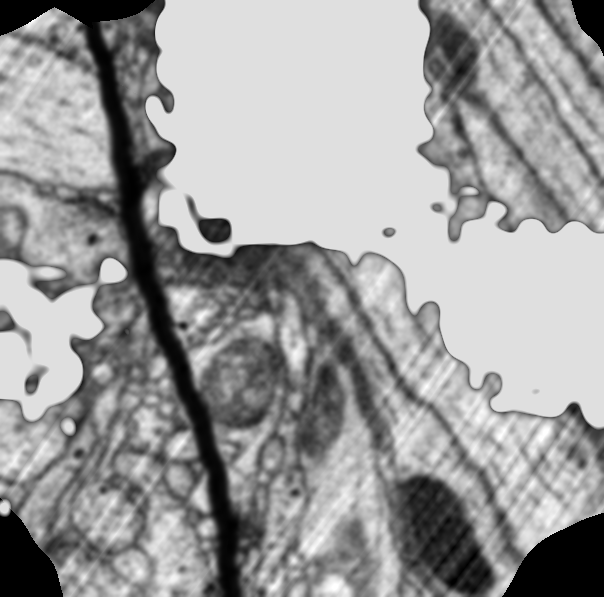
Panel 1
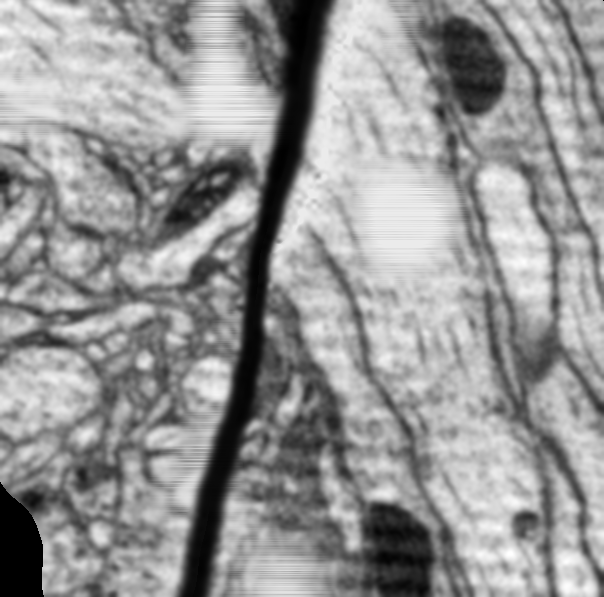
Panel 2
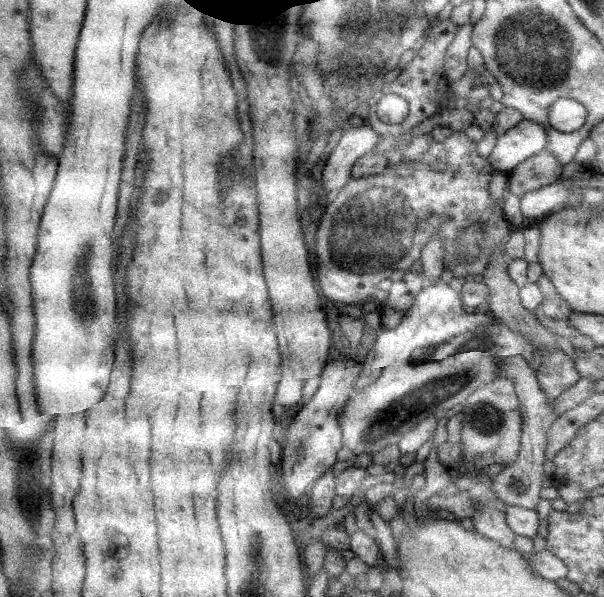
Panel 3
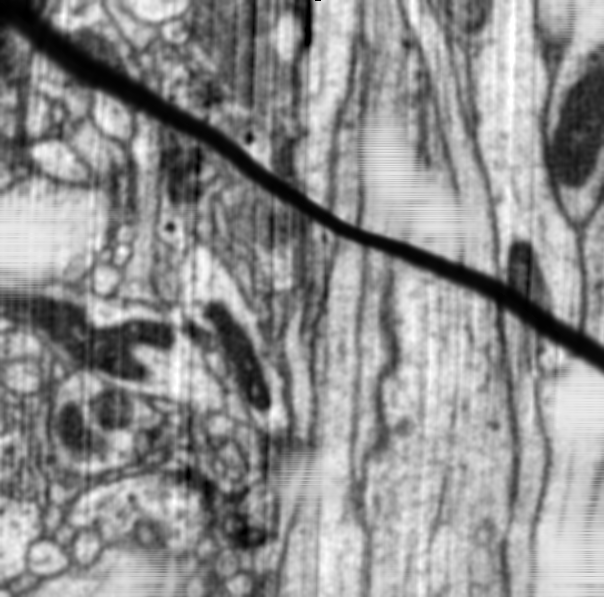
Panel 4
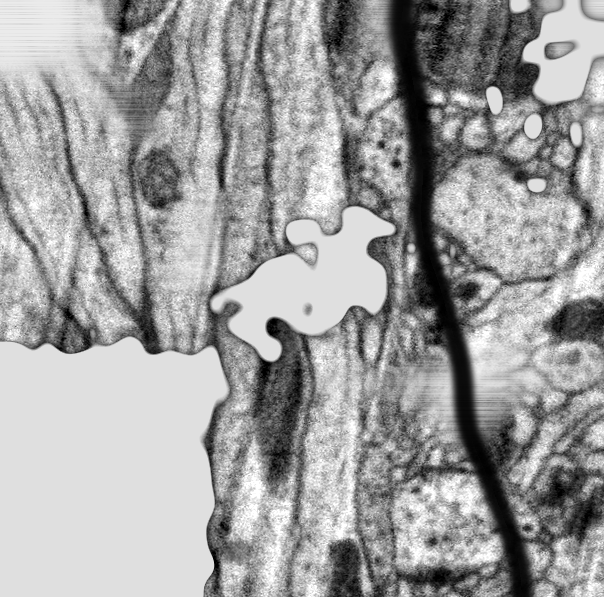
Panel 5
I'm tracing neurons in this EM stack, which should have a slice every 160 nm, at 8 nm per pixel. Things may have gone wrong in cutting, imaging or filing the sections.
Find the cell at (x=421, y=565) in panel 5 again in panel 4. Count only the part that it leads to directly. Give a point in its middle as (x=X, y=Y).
(x=177, y=506)

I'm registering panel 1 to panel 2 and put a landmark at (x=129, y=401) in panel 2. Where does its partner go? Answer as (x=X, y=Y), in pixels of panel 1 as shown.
(x=128, y=426)

